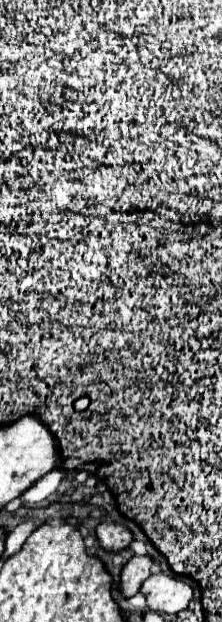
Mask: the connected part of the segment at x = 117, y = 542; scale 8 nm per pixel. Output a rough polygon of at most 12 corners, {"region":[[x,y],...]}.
{"region":[[105,521],[97,539],[107,551],[131,545],[133,533],[119,523]]}

